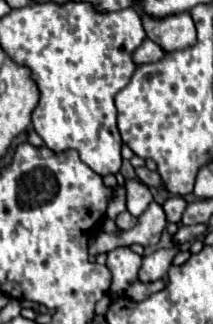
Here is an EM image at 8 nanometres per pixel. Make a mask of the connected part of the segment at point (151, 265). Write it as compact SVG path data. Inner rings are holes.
M174 245L170 249L156 249L154 253L150 255L144 255L144 261L142 261L142 267L140 267L140 281L144 283L150 283L150 281L156 281L156 279L162 279L170 265L172 265L172 259L178 251L186 251L188 245Z

